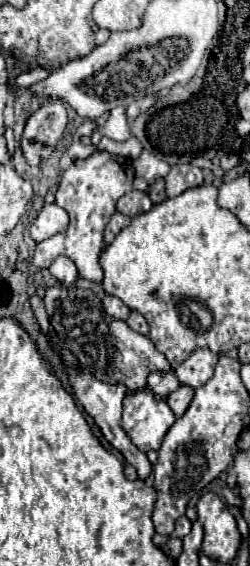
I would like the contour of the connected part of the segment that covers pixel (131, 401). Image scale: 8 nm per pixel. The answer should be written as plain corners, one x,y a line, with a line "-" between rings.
149,387
133,391
123,399
121,429
143,453
159,449
173,421
175,415
165,399
157,397

